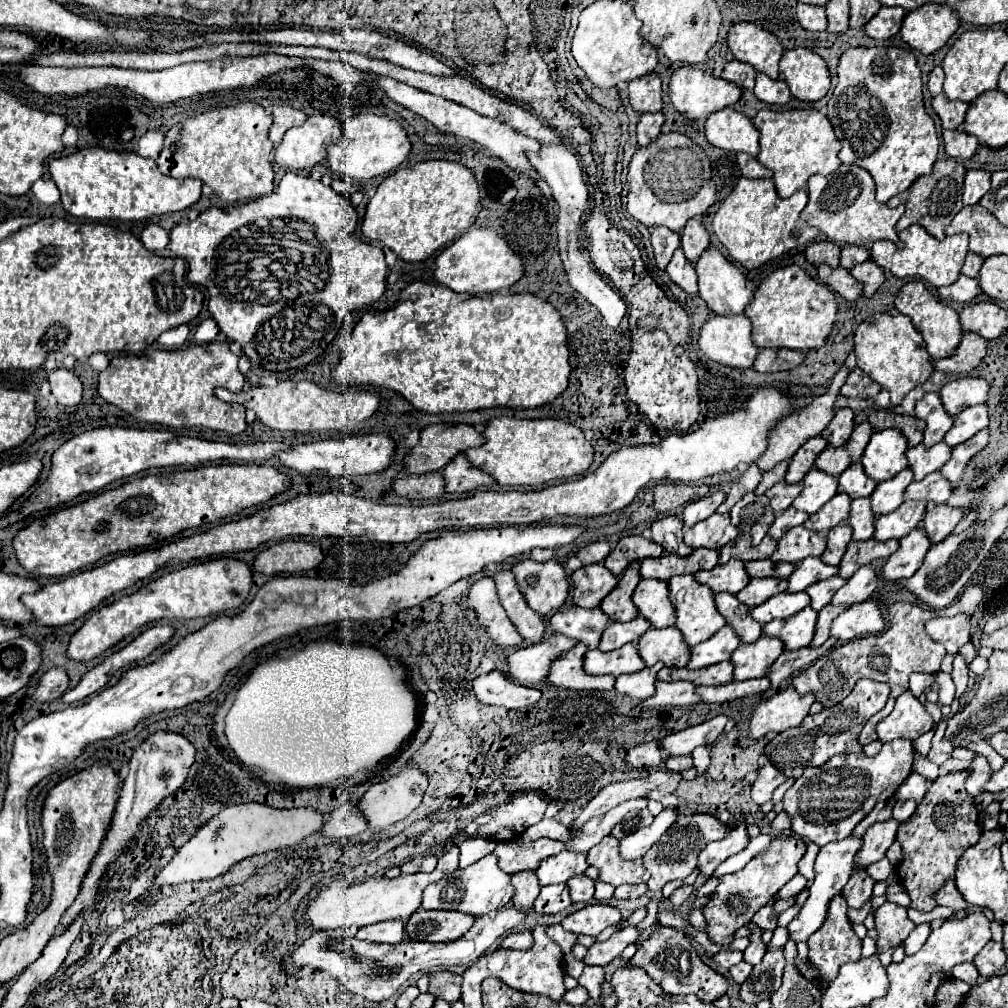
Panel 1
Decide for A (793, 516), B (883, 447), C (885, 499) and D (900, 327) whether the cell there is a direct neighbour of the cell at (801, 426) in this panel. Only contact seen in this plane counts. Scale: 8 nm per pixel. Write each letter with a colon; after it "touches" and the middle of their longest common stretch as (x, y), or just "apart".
A: apart
B: apart
C: apart
D: touches (844, 381)

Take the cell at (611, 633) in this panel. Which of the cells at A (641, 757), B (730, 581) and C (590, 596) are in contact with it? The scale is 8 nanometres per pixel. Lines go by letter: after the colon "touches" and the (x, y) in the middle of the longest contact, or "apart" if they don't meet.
A: apart
B: apart
C: apart

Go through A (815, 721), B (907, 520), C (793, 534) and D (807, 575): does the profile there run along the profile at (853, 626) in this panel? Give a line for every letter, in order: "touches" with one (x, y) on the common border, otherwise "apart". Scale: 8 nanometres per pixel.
A: apart
B: apart
C: apart
D: apart

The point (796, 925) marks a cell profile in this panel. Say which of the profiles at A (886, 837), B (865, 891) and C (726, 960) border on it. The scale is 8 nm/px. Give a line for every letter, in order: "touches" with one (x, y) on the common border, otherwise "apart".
A: touches (856, 853)
B: touches (847, 881)
C: apart

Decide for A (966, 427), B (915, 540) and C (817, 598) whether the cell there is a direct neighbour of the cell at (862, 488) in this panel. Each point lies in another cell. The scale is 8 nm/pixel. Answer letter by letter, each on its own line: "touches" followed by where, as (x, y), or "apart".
A: apart
B: apart
C: apart

